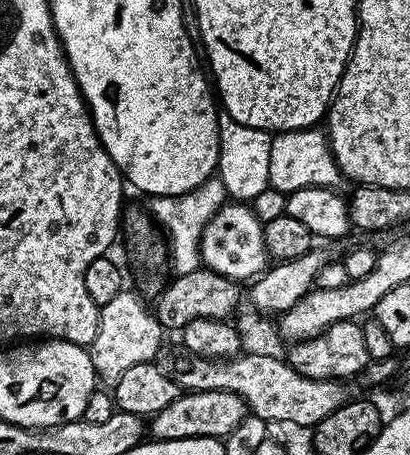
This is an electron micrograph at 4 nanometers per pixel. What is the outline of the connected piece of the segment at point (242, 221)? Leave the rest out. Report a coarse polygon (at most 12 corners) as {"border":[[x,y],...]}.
{"border":[[250,203],[224,204],[201,234],[202,267],[251,282],[269,267]]}

